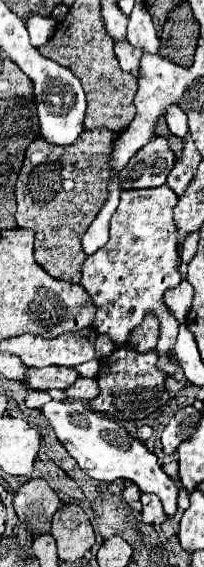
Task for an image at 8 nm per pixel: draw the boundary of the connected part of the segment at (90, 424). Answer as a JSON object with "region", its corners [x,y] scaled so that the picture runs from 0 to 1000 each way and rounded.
{"region":[[[245,707],[206,718],[216,735],[235,739],[245,753],[265,757],[284,778],[314,792],[382,813],[392,827],[431,834],[471,848],[569,848],[569,845],[637,845],[676,855],[696,869],[755,869],[794,884],[814,912],[853,912],[873,887],[873,859],[853,848],[794,831],[755,799],[735,799],[706,781],[637,771],[637,764],[578,750],[559,739],[431,721],[402,707]]]}

